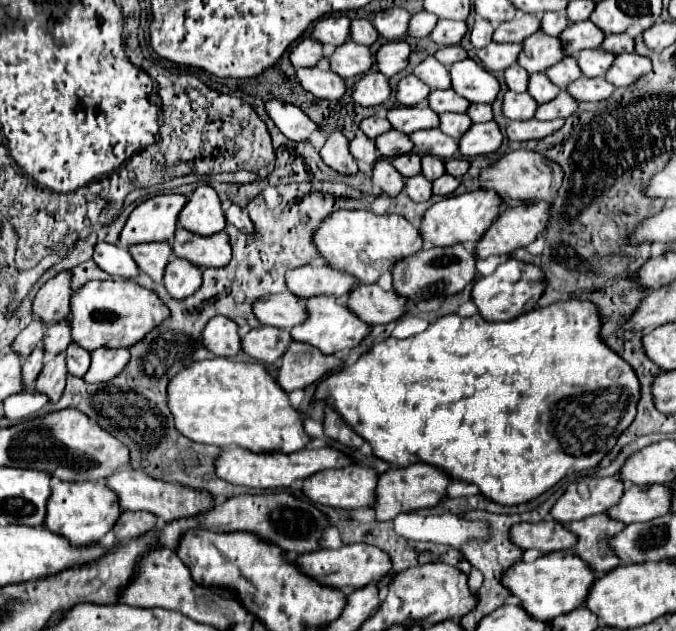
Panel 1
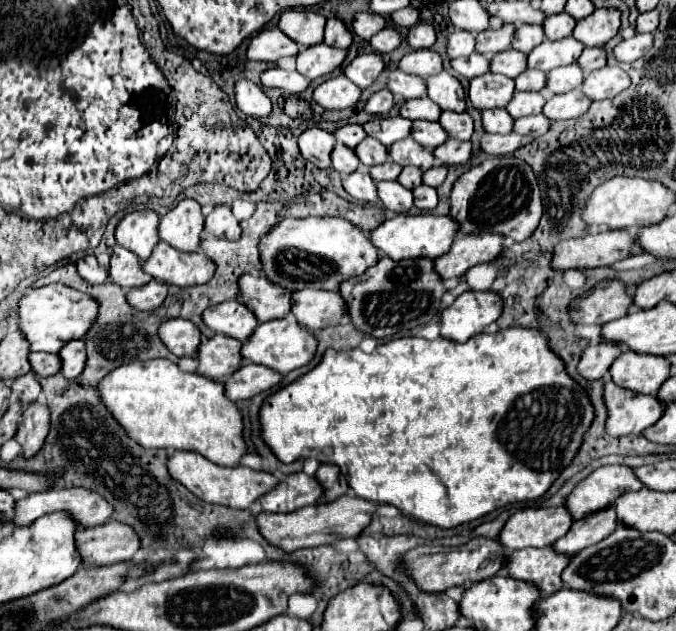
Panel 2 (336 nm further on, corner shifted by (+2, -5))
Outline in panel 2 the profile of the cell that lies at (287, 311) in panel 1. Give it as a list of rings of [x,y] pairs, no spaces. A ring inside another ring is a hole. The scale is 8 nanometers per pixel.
[[[237,299],[205,309],[201,319],[213,333],[221,333],[239,341],[247,341],[257,327],[255,315]]]

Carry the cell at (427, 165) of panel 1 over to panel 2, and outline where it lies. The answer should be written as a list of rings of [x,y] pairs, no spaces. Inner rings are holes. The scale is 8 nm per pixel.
[[[403,167],[397,181],[407,189],[415,189],[415,187],[419,187],[423,183],[421,177],[423,177],[423,171],[419,171],[417,167]]]

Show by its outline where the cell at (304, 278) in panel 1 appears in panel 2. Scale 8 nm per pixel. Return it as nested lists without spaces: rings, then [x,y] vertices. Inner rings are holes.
[[[241,275],[239,281],[241,303],[253,311],[257,321],[283,319],[291,311],[291,291],[273,285],[265,275]]]

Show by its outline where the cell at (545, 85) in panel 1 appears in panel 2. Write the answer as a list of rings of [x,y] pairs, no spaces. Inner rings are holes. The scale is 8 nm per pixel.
[[[517,91],[505,109],[513,119],[519,119],[519,117],[541,113],[543,105],[545,105],[543,93],[519,93]]]

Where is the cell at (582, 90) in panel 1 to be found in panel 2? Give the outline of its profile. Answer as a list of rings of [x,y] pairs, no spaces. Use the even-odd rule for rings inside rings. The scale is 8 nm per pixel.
[[[573,89],[573,91],[563,93],[563,95],[553,95],[545,103],[543,115],[551,121],[575,119],[575,117],[581,117],[589,109],[589,105],[591,105],[591,101],[581,93],[581,89]]]

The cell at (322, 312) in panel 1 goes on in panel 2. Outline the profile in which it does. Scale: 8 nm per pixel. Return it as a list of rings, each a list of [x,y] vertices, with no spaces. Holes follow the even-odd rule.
[[[287,315],[285,319],[273,319],[269,323],[261,323],[255,327],[253,335],[249,337],[249,341],[243,343],[241,347],[241,357],[245,357],[251,363],[257,365],[265,365],[271,367],[279,373],[289,373],[297,367],[307,365],[317,349],[317,339],[311,335],[311,331],[307,331],[305,327],[301,327],[293,315]]]

